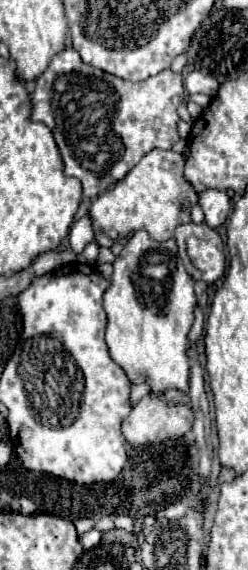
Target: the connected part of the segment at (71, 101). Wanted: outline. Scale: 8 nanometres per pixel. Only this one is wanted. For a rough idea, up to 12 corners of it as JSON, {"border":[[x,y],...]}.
{"border":[[73,47],[41,73],[31,119],[95,199],[173,149],[183,77],[133,83]]}

